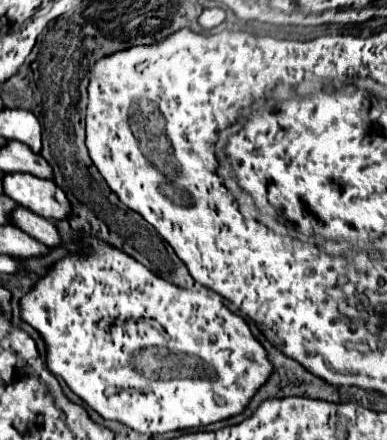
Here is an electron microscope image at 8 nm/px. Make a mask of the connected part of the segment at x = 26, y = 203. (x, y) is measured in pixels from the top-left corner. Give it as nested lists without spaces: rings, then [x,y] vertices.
[[[8,173],[4,175],[4,195],[44,219],[68,217],[68,199],[52,179]]]

